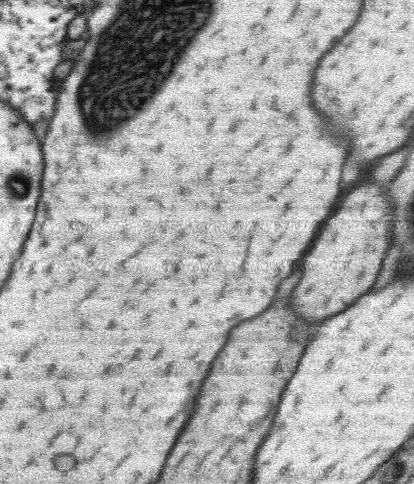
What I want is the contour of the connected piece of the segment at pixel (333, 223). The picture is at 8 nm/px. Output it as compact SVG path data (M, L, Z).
M364 180L344 198L336 214L324 222L310 252L302 258L302 278L290 296L290 306L298 316L308 324L320 324L372 289L388 252L388 244L393 244L388 240L390 216L392 206L384 198L382 188L370 186L370 180Z

